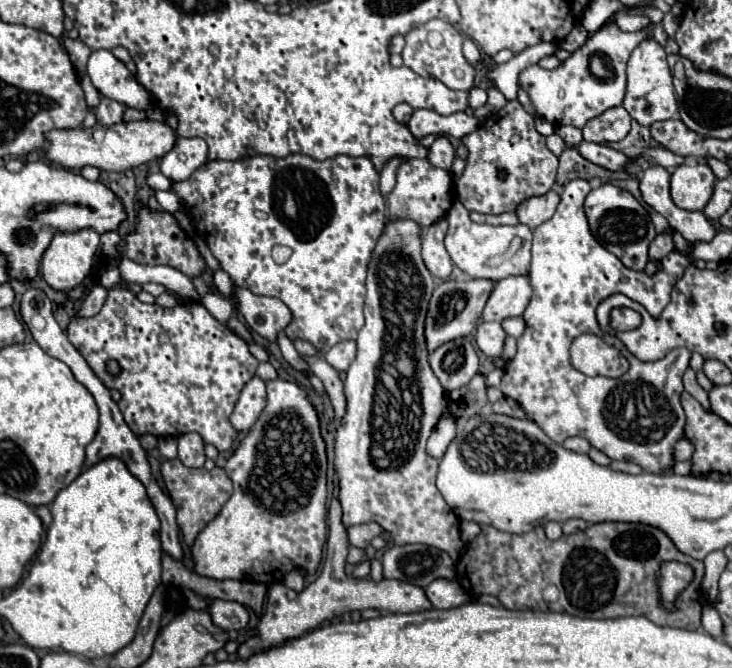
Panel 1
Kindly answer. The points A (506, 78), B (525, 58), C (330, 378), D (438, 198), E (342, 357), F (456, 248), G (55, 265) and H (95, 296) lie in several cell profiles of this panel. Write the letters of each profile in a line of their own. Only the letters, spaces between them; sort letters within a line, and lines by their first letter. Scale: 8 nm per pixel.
A B
C
D
E
F
G
H

